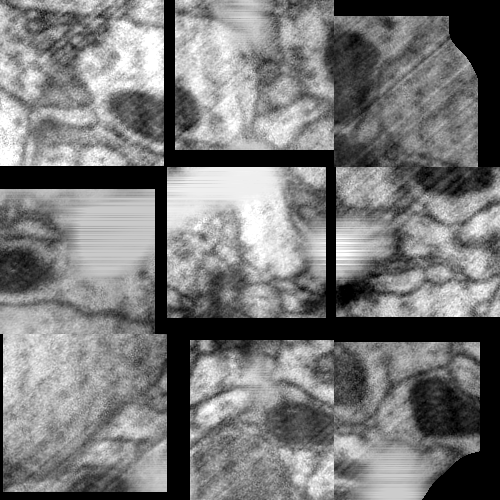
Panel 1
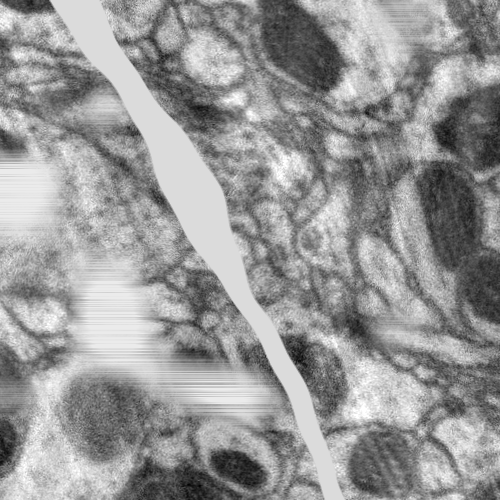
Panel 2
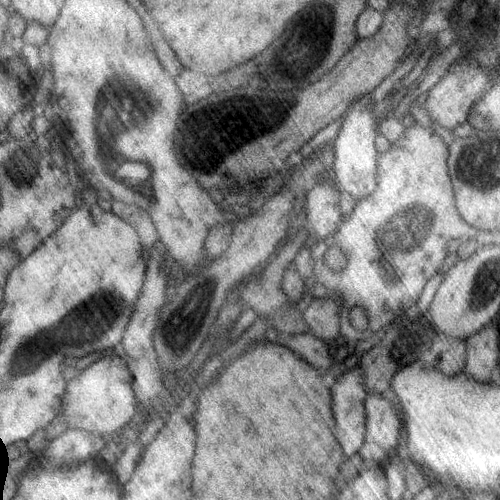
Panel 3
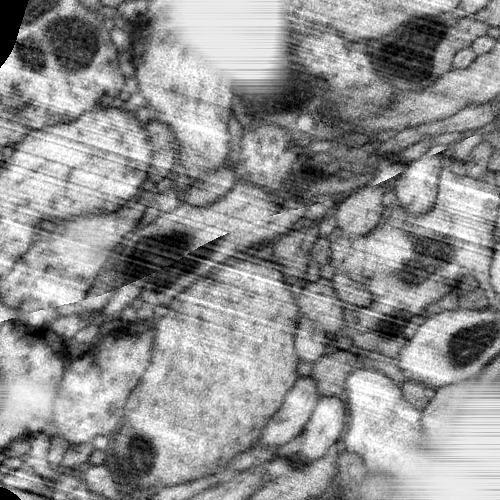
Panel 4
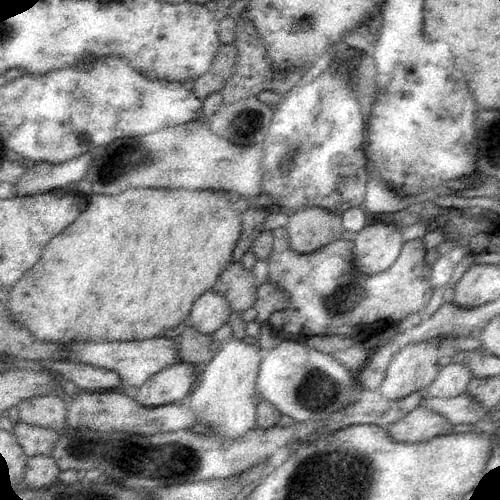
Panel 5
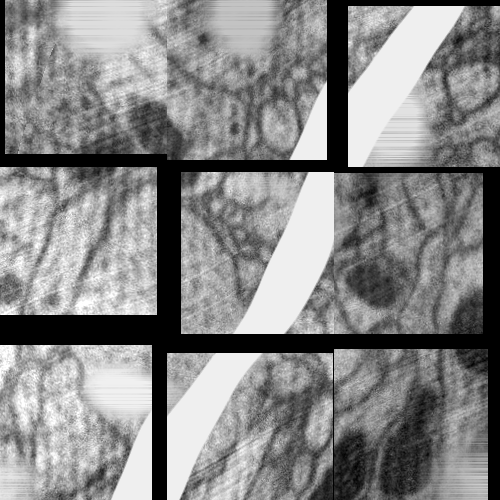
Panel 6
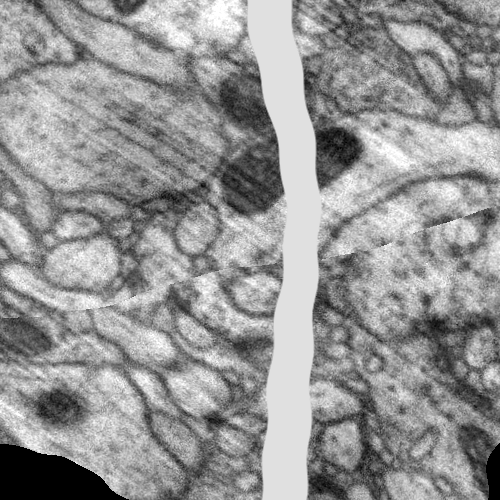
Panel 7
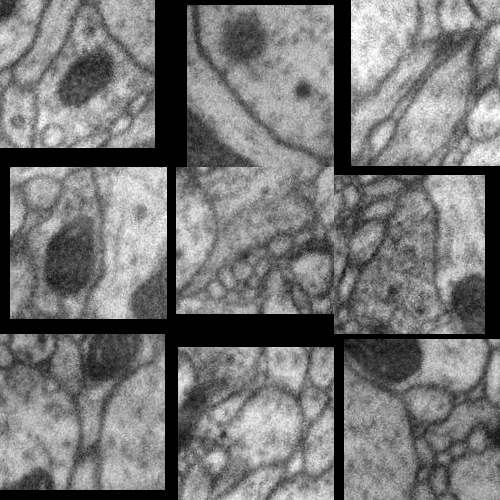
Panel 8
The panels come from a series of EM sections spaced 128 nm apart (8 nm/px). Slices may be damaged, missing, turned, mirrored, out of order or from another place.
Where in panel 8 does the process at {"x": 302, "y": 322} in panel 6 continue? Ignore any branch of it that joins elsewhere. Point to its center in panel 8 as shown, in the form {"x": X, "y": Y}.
{"x": 456, "y": 15}

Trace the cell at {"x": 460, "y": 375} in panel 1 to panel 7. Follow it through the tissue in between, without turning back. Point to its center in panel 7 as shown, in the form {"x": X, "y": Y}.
{"x": 342, "y": 445}

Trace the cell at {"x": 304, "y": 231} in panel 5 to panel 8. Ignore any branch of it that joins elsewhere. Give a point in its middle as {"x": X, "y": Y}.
{"x": 429, "y": 404}

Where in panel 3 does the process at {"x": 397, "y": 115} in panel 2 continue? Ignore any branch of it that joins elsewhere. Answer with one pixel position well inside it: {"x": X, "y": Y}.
{"x": 140, "y": 218}

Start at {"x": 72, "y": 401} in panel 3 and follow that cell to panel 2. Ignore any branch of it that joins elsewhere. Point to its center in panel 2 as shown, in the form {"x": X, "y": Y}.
{"x": 210, "y": 62}

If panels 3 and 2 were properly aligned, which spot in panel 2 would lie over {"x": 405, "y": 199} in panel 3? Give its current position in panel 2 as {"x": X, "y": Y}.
{"x": 347, "y": 376}

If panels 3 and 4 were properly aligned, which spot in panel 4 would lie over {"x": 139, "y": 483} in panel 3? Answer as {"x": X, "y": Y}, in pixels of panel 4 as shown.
{"x": 92, "y": 363}

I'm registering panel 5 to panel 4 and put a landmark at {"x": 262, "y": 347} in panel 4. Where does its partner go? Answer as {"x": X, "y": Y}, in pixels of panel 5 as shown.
{"x": 174, "y": 284}

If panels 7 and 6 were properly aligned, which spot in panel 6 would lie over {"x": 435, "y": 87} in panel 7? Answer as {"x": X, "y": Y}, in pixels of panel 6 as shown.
{"x": 23, "y": 55}

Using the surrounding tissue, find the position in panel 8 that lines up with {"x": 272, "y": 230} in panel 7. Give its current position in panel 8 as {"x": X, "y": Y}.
{"x": 271, "y": 151}

